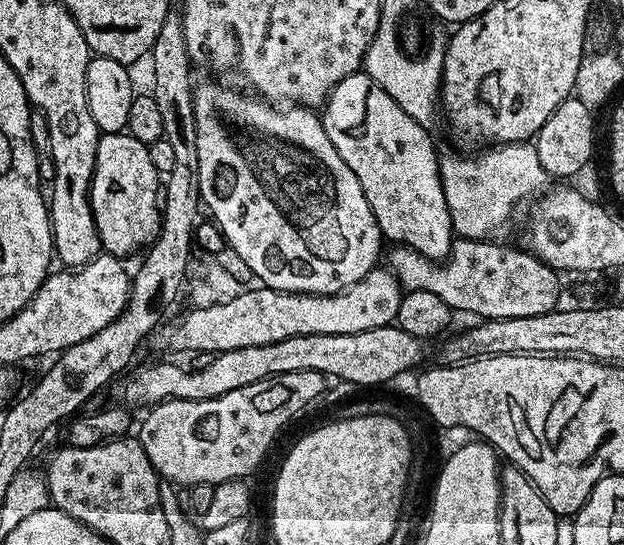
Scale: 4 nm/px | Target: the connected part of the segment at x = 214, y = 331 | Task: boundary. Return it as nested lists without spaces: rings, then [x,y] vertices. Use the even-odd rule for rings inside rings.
[[[386,267],[374,268],[356,285],[336,295],[289,294],[260,285],[223,305],[191,308],[180,324],[152,329],[148,343],[158,351],[166,347],[172,353],[200,351],[214,355],[228,349],[275,344],[294,336],[366,332],[391,326],[397,320],[403,294],[397,277]]]

